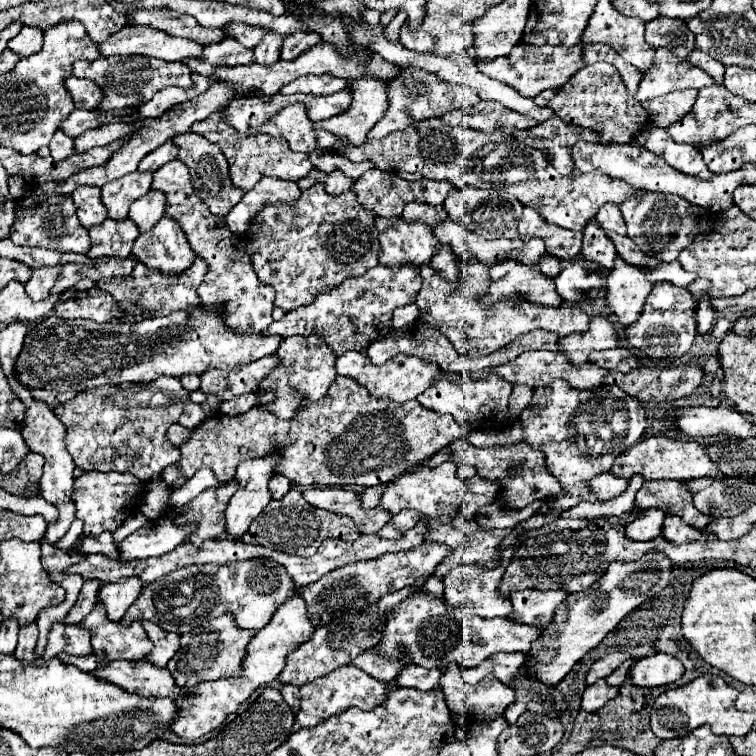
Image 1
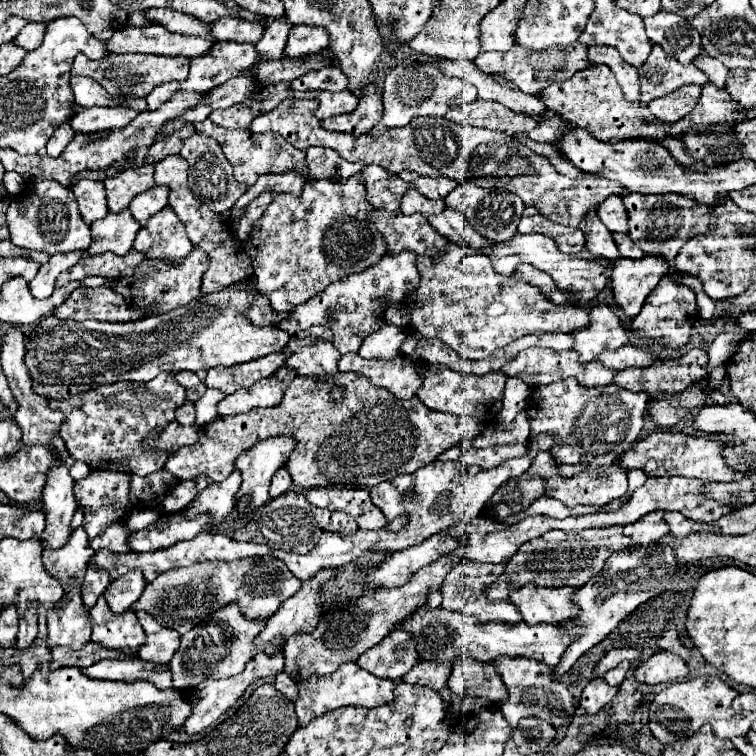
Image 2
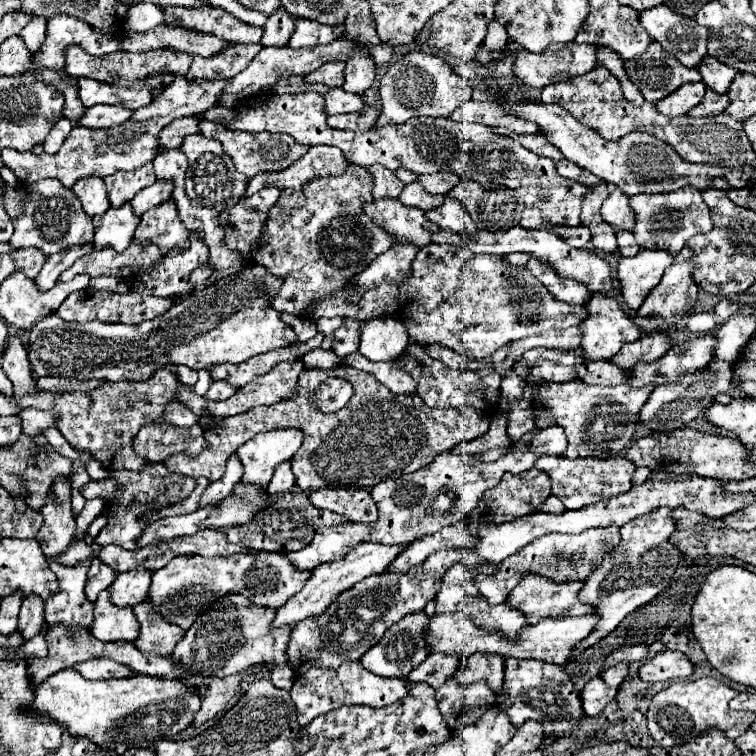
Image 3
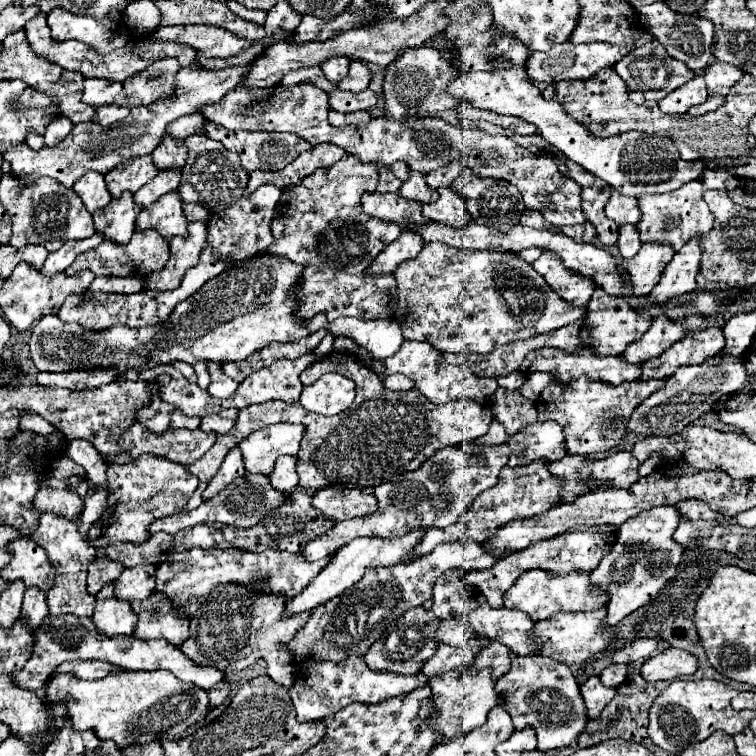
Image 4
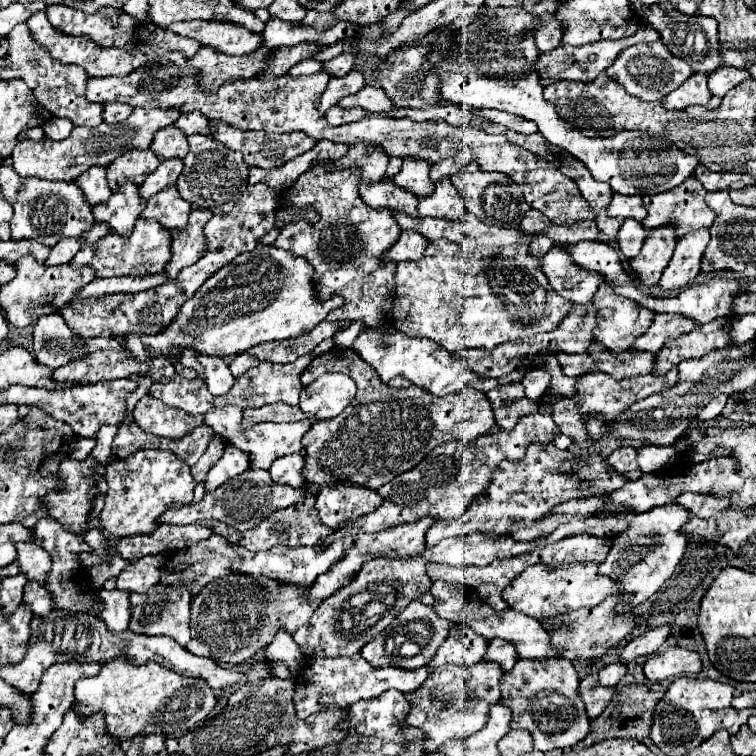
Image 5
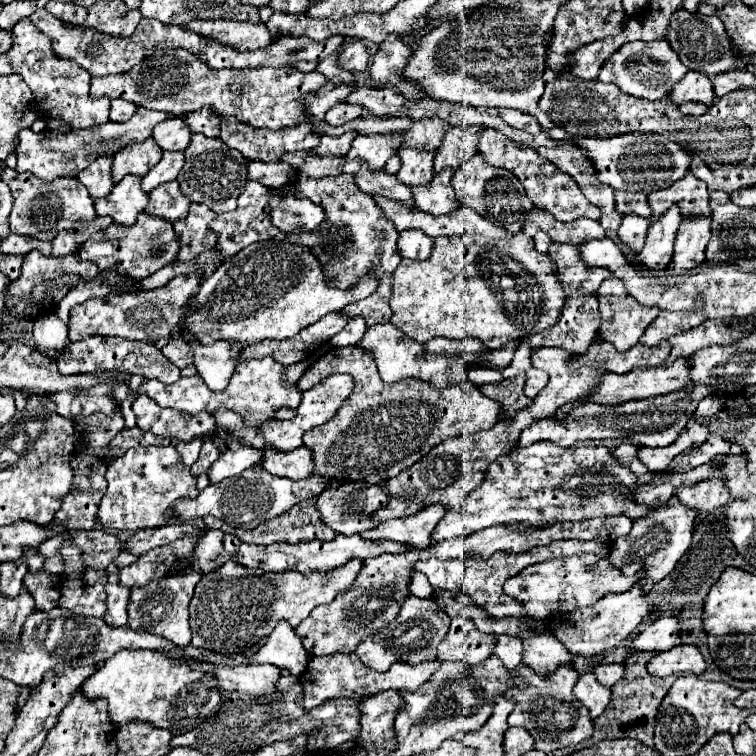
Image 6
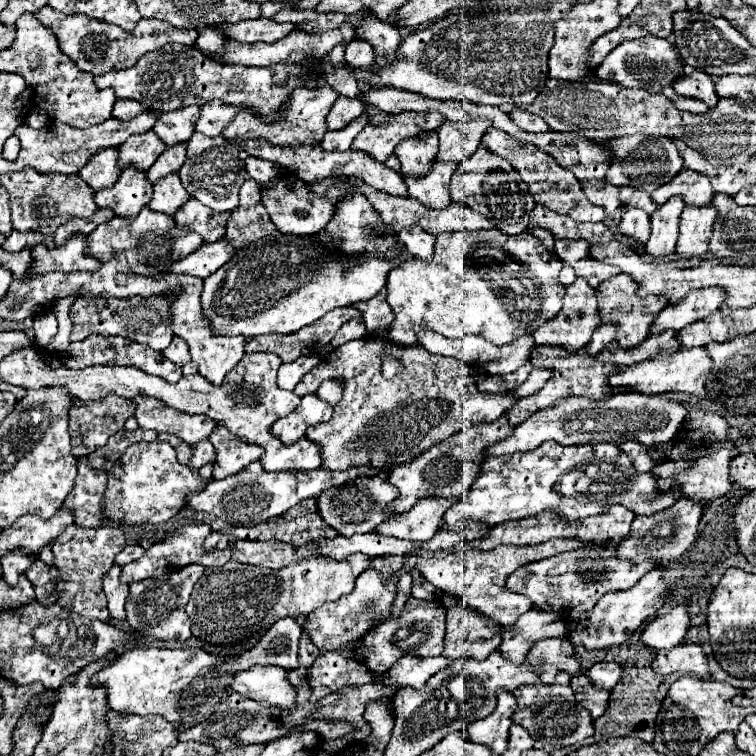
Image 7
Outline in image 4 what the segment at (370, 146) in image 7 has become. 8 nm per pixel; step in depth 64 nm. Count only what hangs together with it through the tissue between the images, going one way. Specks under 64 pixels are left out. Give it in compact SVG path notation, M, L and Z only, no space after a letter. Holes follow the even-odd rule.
M344 156L336 162L328 172L314 172L306 180L302 180L296 188L284 188L282 196L276 204L276 212L270 224L274 242L264 250L264 254L276 254L294 264L304 266L298 278L296 290L296 316L314 318L318 312L324 312L328 320L336 320L340 316L354 316L360 320L378 320L378 318L394 318L398 294L396 294L396 278L394 276L366 276L368 264L400 236L400 228L396 224L384 224L382 220L372 220L360 208L360 198L366 192L376 190L376 172L378 164L360 164L360 160L352 160L352 156Z

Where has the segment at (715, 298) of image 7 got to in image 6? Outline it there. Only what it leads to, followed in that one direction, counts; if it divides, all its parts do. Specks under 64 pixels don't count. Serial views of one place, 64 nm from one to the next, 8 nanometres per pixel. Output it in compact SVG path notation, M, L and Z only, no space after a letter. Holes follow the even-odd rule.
M660 312L658 318L648 326L644 336L640 338L640 344L658 346L660 340L680 334L684 330L690 330L696 324L700 324L702 320L704 320L704 316L700 316L700 312Z

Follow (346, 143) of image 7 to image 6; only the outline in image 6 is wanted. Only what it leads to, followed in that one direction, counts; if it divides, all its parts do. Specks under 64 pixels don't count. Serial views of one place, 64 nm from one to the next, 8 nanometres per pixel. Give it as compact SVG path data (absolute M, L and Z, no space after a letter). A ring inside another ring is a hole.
M348 132L348 136L324 136L320 138L320 144L316 146L316 150L312 150L316 156L344 156L350 150L350 144L356 136L352 136L352 132Z

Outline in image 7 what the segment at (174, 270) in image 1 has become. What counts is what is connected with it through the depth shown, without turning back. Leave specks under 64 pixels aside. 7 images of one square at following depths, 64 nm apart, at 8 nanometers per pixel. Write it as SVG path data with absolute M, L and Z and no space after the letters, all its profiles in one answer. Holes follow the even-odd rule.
M172 174L172 176L166 176L164 180L160 180L160 184L154 184L154 196L152 196L148 208L154 212L174 216L188 200L190 200L190 194L180 184L178 174Z

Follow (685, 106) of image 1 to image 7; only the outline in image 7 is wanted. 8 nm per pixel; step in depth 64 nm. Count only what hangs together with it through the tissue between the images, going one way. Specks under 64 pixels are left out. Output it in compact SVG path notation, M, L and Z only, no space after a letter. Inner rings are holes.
M694 70L690 76L682 76L680 80L676 80L676 84L672 88L676 90L678 96L684 96L684 98L690 96L690 98L702 100L708 108L716 106L716 102L718 102L712 78L700 70Z

